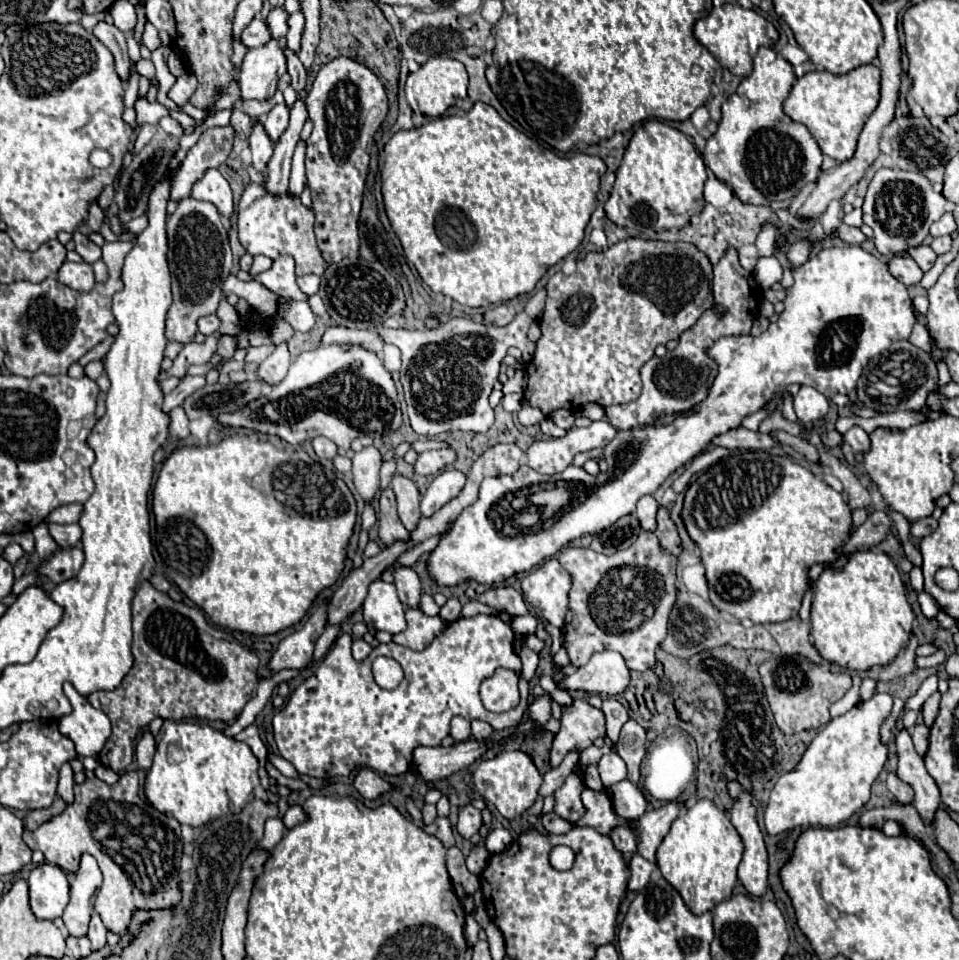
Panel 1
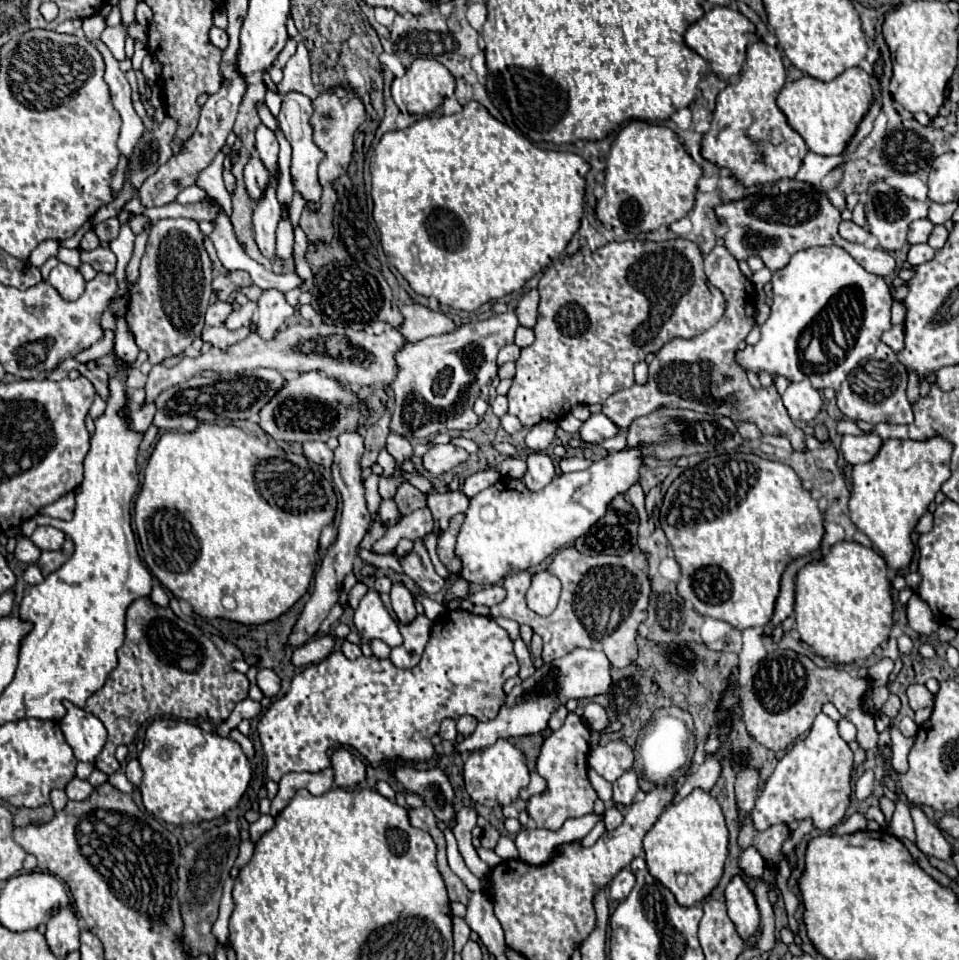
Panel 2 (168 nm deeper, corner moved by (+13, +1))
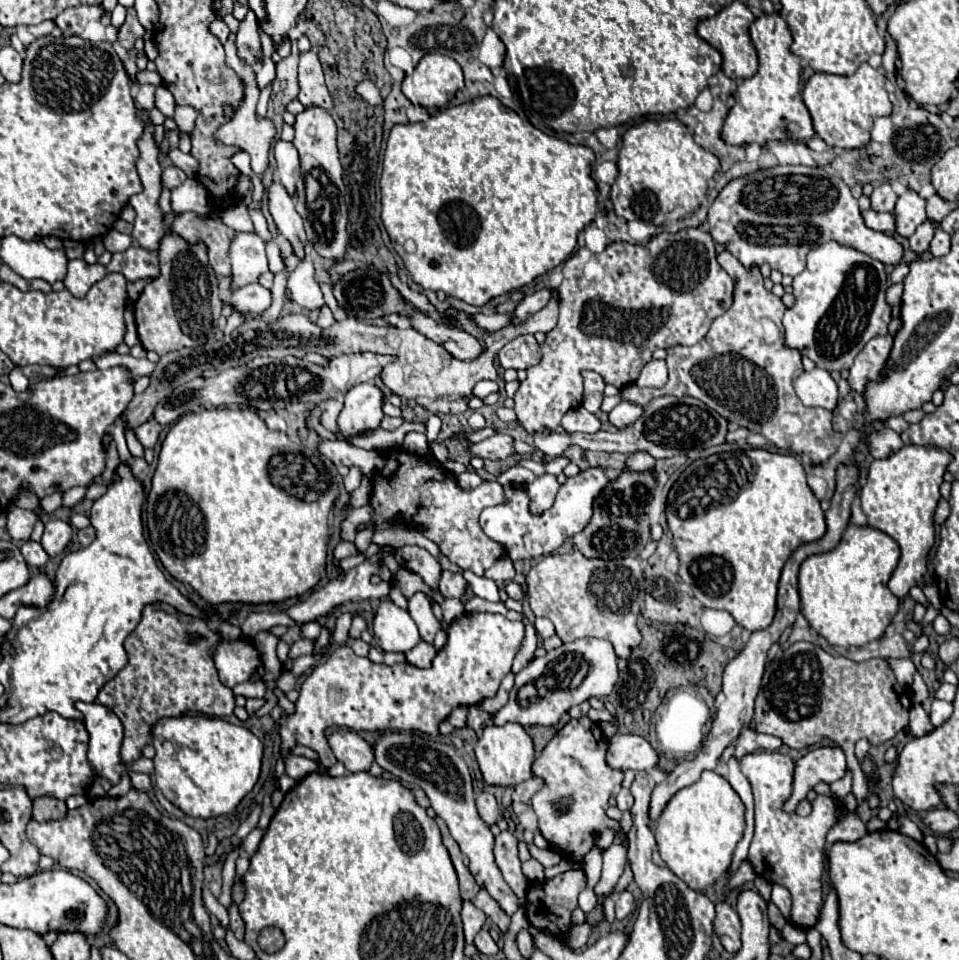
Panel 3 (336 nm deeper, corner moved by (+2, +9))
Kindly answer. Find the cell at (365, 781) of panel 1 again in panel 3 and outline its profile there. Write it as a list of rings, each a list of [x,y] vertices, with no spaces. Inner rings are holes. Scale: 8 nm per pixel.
[[[341,729],[331,733],[329,737],[329,745],[335,753],[335,757],[345,765],[345,769],[349,773],[361,773],[361,771],[369,771],[375,755],[373,755],[373,747],[357,733]]]

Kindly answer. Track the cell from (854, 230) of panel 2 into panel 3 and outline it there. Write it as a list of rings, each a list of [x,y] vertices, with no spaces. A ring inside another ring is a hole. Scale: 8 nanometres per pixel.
[[[863,211],[863,219],[865,219],[865,225],[873,231],[883,231],[883,233],[891,233],[895,229],[895,223],[893,223],[893,215],[889,213],[877,213],[877,211]]]

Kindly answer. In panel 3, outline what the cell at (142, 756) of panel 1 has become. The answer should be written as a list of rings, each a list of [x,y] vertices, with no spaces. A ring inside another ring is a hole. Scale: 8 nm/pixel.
[[[131,773],[131,783],[135,789],[141,791],[151,791],[151,779],[147,773]]]

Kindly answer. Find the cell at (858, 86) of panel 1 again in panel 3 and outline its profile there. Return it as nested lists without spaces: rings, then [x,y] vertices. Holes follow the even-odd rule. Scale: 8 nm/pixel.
[[[861,63],[861,67],[849,77],[813,73],[803,87],[801,99],[811,113],[815,133],[829,147],[841,149],[865,147],[869,143],[869,131],[875,117],[891,113],[891,101],[885,89],[885,75],[879,69],[873,69],[869,63]]]

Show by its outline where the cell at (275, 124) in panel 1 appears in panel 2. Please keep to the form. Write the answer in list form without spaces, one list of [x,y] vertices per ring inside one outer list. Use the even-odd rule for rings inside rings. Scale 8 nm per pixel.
[[[258,127],[256,131],[256,149],[258,149],[258,157],[262,159],[264,167],[270,171],[272,177],[280,175],[280,167],[278,167],[278,141],[276,135],[266,127]]]

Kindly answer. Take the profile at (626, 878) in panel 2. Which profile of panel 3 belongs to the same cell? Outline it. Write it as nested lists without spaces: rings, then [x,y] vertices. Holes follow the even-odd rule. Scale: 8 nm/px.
[[[629,889],[621,891],[615,899],[615,913],[617,913],[617,919],[625,919],[627,915],[631,915],[635,909],[635,899],[631,895]]]

